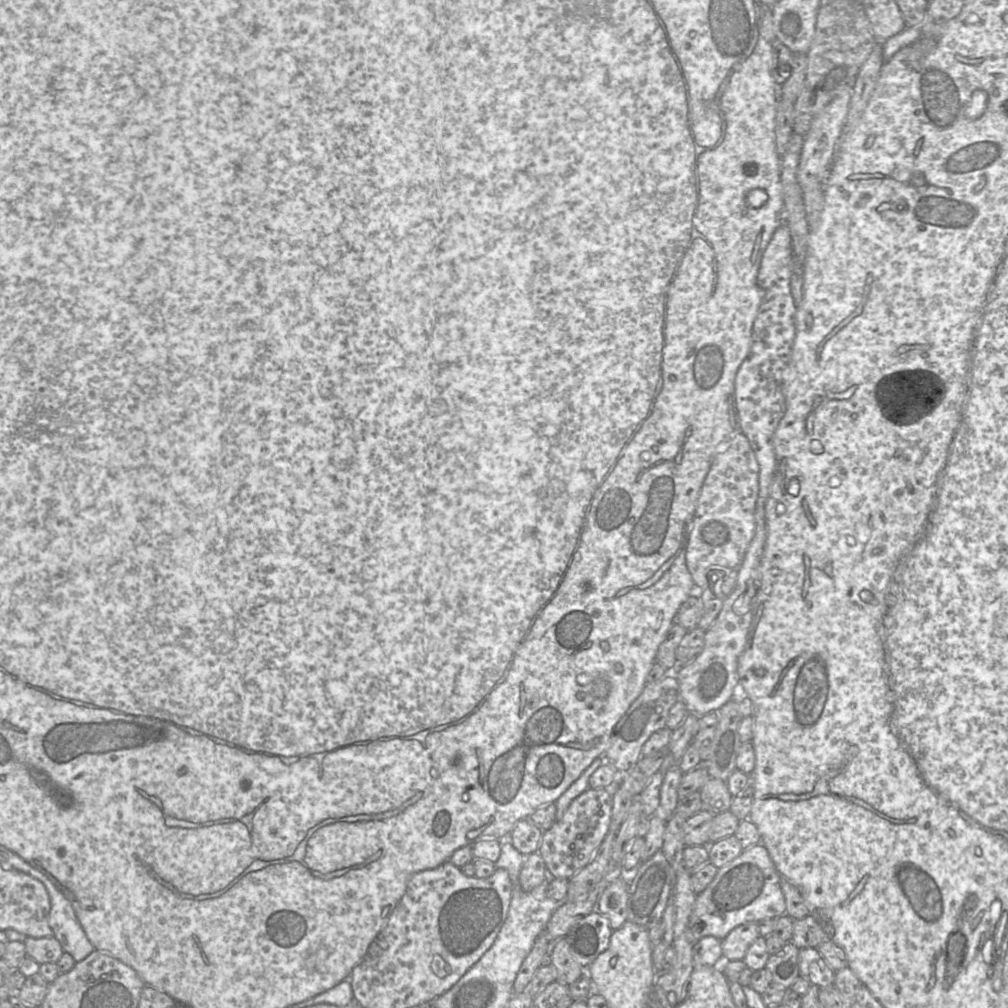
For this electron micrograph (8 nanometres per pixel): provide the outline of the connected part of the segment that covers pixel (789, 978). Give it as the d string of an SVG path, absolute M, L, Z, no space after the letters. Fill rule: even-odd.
M787 942L781 950L770 955L766 963L766 968L771 972L772 983L783 985L790 989L795 980L799 977L797 948L792 942Z

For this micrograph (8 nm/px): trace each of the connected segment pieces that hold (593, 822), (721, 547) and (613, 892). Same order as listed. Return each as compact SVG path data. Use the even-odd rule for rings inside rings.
M589 787L570 803L560 820L543 832L537 852L545 862L548 876L570 879L591 861L610 829L612 807L610 788Z
M736 432L715 454L704 479L685 548L685 562L692 577L694 588L707 586L707 573L713 567L738 569L755 533L755 511L759 495L759 465L748 439L742 432Z
M625 877L611 878L603 890L597 910L606 916L613 930L627 921L628 883Z

